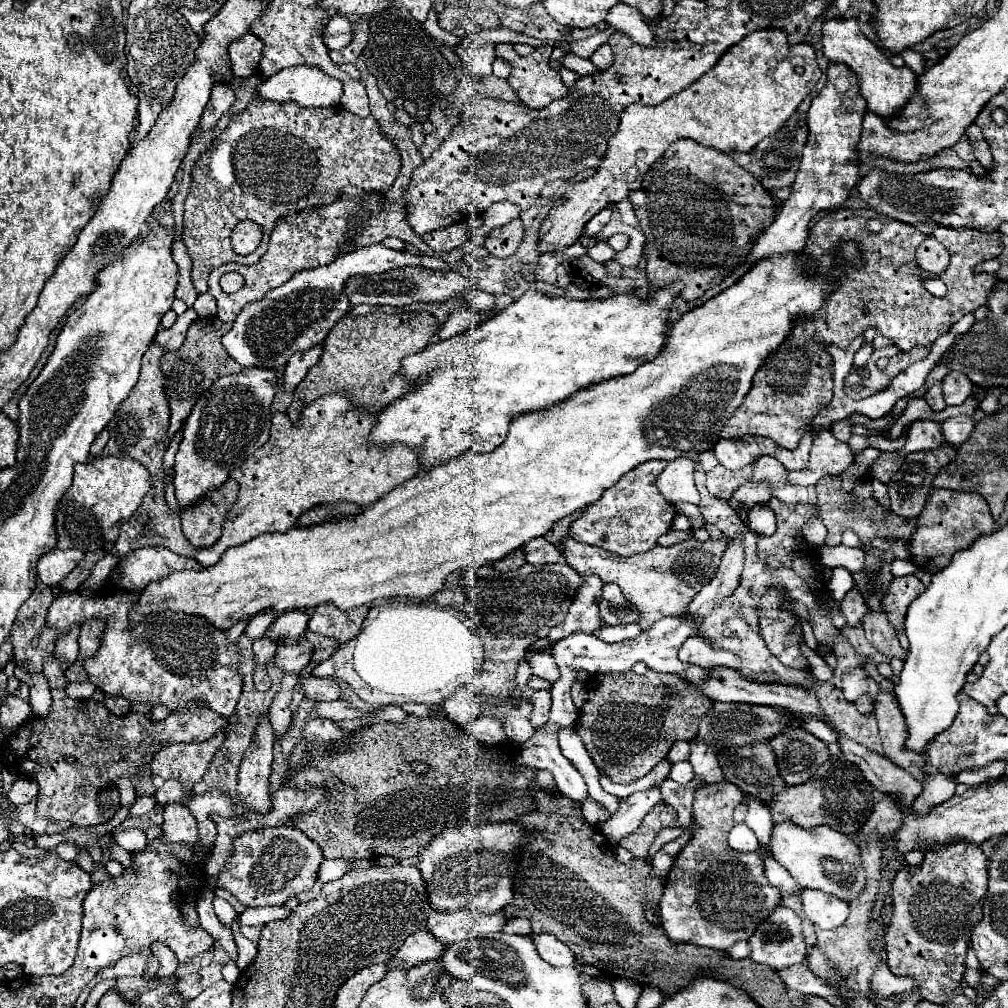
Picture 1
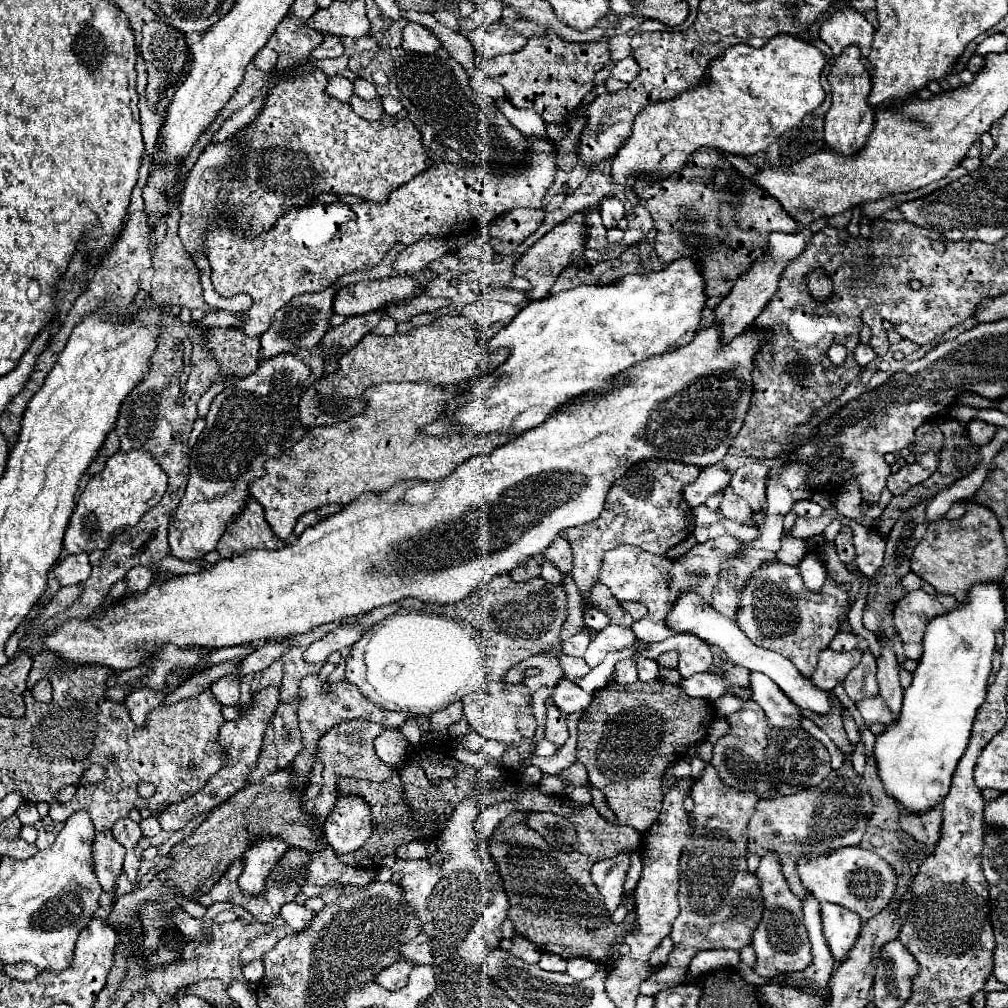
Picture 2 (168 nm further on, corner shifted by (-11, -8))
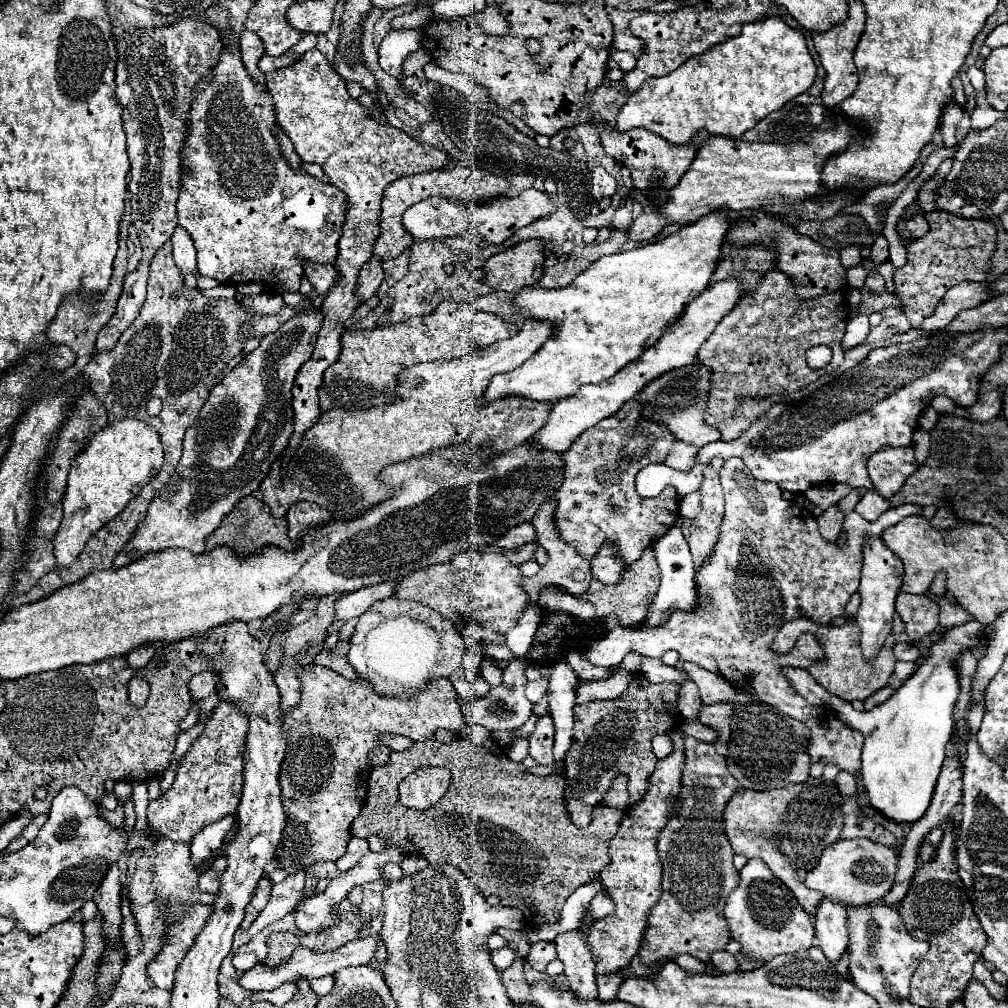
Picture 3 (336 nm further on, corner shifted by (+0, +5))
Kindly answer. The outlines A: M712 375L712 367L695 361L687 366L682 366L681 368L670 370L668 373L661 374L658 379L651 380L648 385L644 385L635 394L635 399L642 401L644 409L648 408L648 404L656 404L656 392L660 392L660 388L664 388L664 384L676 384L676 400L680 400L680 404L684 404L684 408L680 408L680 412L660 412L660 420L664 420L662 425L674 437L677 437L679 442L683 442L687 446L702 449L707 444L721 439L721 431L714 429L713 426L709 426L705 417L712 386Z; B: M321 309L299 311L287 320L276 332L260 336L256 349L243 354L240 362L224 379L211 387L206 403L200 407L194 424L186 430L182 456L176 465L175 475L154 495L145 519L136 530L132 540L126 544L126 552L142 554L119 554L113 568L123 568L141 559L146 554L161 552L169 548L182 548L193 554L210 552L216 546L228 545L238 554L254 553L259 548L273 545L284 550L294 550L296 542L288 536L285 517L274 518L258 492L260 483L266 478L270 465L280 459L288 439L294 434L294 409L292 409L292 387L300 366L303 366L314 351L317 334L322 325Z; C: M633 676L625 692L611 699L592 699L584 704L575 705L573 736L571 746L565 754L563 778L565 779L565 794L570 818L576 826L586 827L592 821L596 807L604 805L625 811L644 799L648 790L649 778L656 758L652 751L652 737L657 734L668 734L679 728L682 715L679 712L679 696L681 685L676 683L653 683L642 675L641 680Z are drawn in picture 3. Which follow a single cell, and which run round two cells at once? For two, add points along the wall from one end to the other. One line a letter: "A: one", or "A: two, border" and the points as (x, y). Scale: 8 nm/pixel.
A: one
B: two, border (255, 494), (245, 495), (221, 519), (219, 524), (204, 539), (205, 550)
C: two, border (603, 804), (603, 798), (611, 783), (619, 775), (623, 775), (626, 778), (629, 806)

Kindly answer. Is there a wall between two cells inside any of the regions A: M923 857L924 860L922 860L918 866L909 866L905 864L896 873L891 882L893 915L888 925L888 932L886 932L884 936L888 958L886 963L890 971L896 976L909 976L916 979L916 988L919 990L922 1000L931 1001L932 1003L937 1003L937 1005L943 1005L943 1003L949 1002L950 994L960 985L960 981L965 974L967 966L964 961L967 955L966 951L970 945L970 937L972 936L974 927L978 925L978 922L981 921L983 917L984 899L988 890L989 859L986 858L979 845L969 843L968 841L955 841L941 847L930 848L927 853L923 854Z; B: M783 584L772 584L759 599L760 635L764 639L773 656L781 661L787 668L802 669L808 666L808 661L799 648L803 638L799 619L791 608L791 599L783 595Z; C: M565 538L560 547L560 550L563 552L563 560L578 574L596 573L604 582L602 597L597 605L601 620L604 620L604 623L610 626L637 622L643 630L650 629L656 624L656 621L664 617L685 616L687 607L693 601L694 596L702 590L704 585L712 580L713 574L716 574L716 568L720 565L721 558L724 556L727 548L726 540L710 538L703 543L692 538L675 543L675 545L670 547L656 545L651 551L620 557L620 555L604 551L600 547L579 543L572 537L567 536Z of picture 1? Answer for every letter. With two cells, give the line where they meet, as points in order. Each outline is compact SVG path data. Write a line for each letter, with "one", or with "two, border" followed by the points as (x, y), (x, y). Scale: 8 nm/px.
A: one
B: one
C: two, border (604, 584), (614, 583), (619, 588), (623, 596), (637, 610), (639, 615), (637, 622)

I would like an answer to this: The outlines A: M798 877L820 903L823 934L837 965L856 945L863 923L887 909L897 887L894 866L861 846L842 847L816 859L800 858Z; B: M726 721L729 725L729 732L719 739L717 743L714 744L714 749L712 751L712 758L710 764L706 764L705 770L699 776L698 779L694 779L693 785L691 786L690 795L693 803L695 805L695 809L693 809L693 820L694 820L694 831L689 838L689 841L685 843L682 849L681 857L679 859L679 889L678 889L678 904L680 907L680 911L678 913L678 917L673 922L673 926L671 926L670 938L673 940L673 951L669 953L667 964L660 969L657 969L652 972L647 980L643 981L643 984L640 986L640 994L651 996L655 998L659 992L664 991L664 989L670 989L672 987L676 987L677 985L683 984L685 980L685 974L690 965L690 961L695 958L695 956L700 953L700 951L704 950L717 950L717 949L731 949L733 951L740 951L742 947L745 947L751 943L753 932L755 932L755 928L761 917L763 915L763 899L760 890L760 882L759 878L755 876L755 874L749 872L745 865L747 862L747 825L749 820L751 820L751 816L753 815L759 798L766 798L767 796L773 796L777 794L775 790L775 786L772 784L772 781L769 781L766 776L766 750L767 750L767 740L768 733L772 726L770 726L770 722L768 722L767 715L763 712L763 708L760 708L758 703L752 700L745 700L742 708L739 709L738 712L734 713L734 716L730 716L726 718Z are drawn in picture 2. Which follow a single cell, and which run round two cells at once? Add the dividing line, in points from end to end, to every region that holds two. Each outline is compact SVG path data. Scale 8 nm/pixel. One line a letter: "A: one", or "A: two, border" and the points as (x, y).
A: two, border (820, 904), (823, 902), (840, 904), (849, 911), (854, 912), (863, 922)
B: two, border (709, 764), (726, 784), (731, 787), (754, 791), (760, 797)

